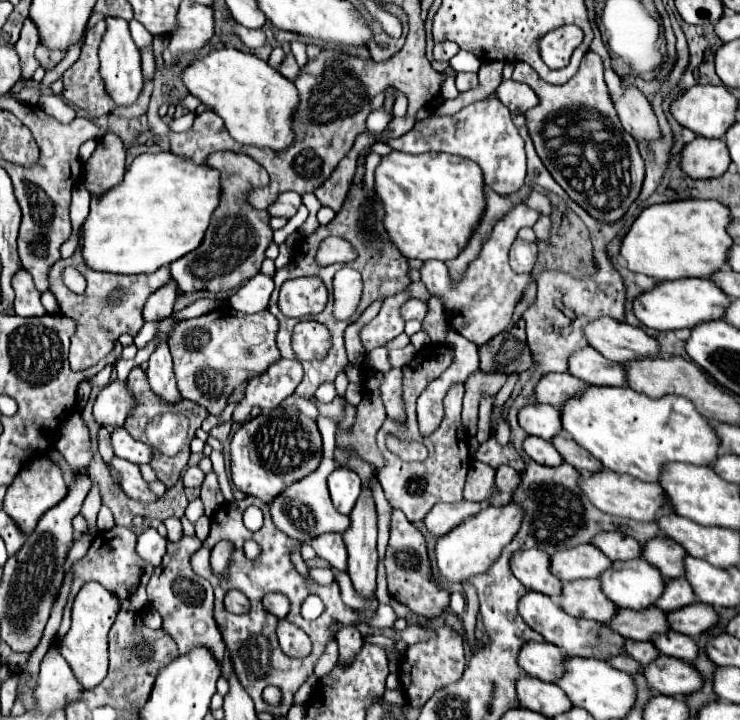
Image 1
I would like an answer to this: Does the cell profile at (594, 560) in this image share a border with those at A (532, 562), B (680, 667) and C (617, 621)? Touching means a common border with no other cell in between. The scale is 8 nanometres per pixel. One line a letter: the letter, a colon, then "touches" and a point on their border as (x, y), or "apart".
A: touches (550, 572)
B: apart
C: apart

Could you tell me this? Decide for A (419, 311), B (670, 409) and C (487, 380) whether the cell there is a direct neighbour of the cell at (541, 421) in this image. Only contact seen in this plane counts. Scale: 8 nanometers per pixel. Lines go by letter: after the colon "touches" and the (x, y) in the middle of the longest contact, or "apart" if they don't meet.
A: apart
B: touches (560, 418)
C: apart

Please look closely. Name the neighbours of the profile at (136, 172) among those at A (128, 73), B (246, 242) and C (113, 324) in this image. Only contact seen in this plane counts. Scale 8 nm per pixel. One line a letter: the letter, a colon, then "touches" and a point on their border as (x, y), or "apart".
A: apart
B: touches (210, 216)
C: touches (115, 273)

